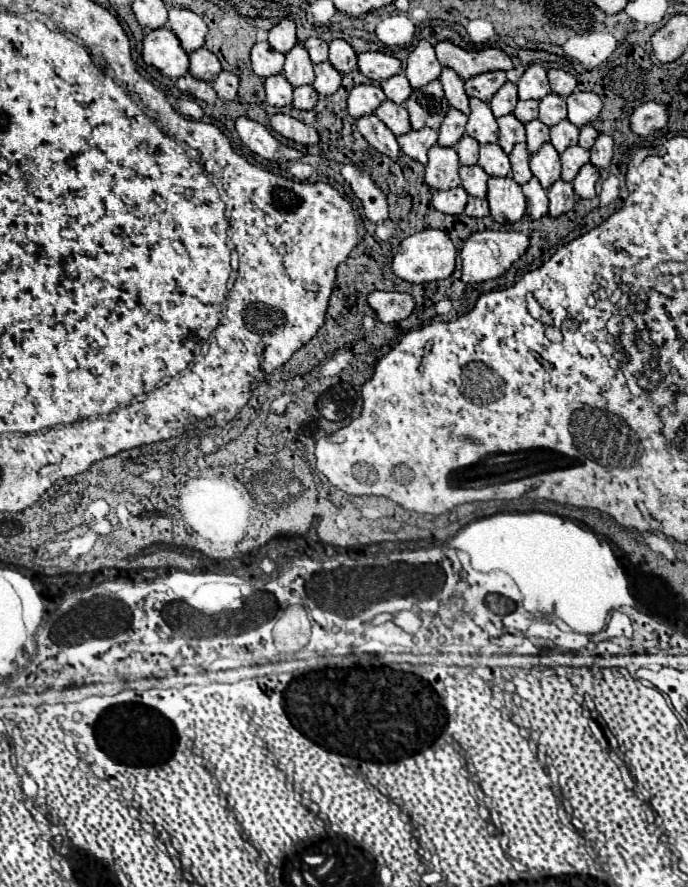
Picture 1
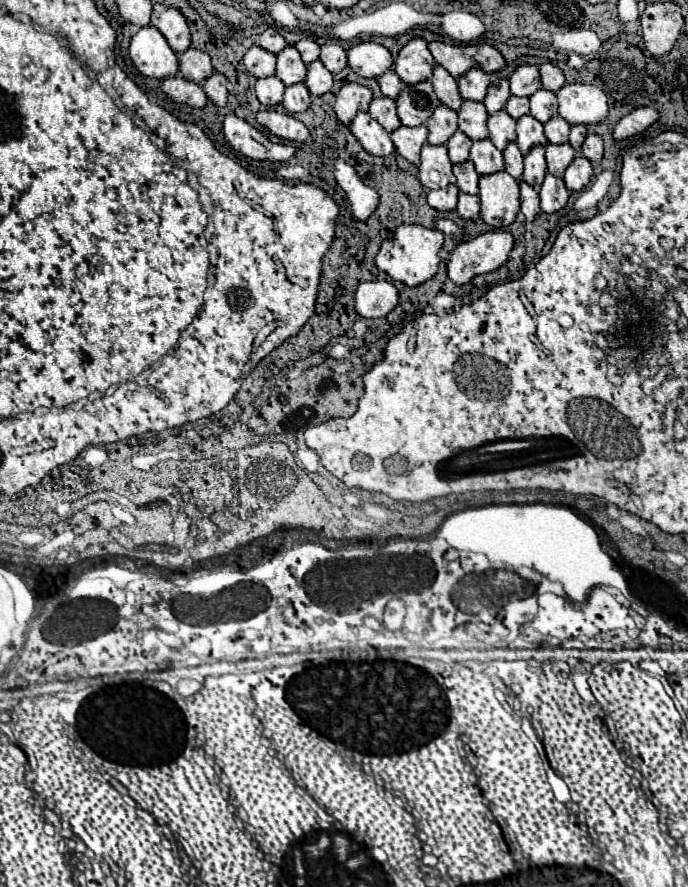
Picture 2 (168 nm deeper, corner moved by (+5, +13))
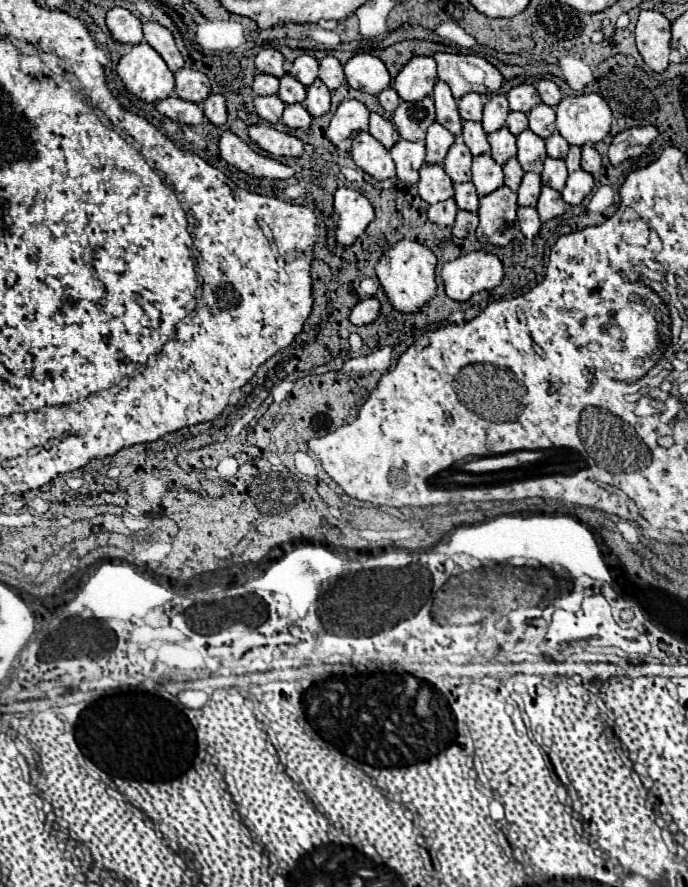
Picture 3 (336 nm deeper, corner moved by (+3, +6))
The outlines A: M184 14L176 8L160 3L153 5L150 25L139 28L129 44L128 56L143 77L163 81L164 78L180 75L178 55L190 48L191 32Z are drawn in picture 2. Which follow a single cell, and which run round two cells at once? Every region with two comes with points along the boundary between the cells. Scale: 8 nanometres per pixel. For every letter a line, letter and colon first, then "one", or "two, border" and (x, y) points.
A: two, border (150, 25), (164, 37), (166, 43), (177, 55)

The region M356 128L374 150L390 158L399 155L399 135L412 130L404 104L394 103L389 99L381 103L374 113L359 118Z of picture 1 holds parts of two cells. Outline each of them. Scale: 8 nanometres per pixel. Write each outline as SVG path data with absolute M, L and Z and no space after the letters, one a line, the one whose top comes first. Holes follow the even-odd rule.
M386 99L374 113L397 138L412 130L408 110L404 108L404 104L394 103L394 101Z
M369 113L359 118L356 121L356 128L367 143L374 150L378 150L380 154L390 158L399 155L400 146L398 145L397 137L375 113Z

